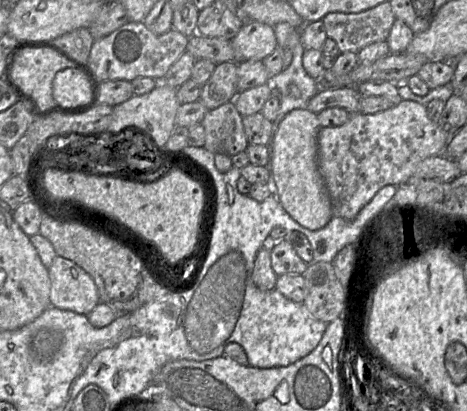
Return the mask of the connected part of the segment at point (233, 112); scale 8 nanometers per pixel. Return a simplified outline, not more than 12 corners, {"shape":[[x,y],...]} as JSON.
{"shape":[[234,101],[208,110],[204,148],[233,156],[246,150]]}

